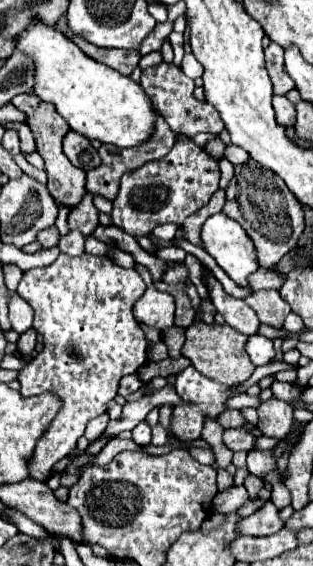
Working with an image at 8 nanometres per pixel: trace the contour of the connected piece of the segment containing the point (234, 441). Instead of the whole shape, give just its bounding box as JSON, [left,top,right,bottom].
[224,429,256,451]

